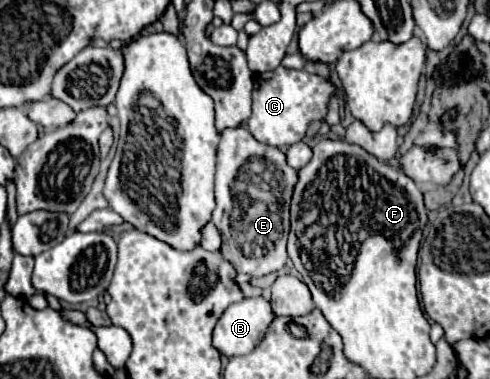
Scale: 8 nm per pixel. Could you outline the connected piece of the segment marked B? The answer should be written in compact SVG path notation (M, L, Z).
M243 298L221 314L213 330L213 346L227 358L249 354L263 340L271 318L271 304L265 298Z

